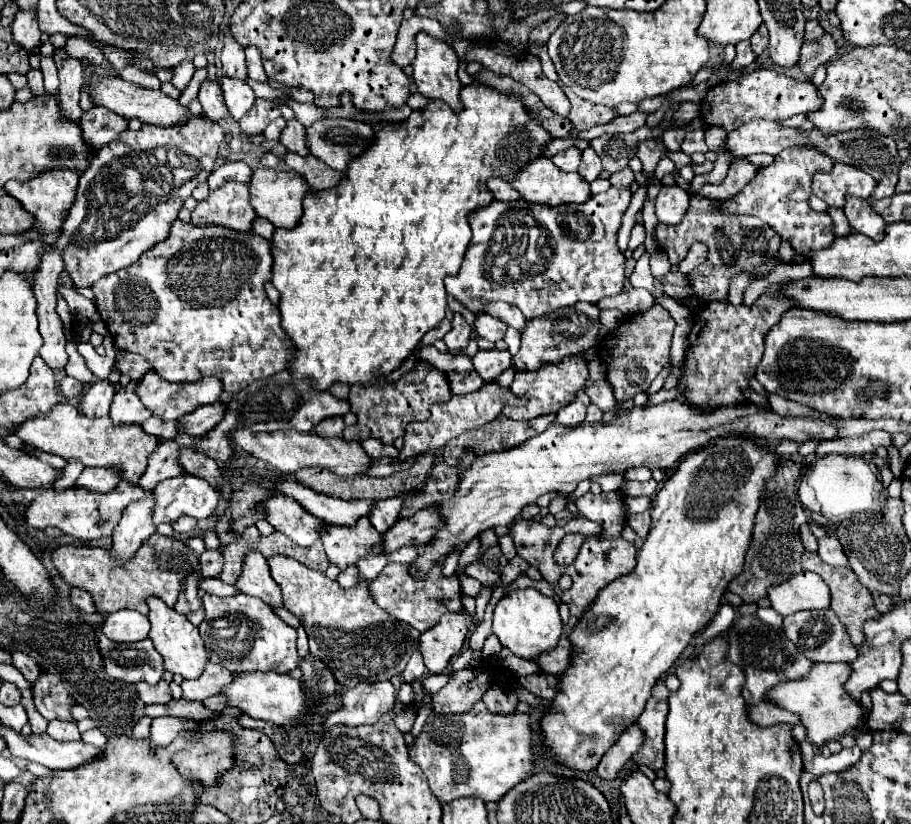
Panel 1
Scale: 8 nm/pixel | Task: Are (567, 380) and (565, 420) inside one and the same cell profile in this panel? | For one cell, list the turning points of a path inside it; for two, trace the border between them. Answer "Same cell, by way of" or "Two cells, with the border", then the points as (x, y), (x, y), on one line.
Two cells, with the border (556, 414), (559, 411), (561, 411), (562, 408), (568, 406), (568, 404), (573, 403), (573, 401), (576, 399), (577, 393), (585, 389)

